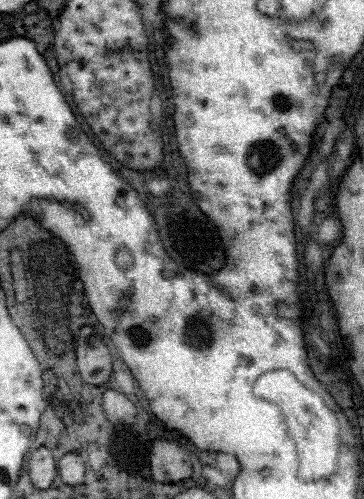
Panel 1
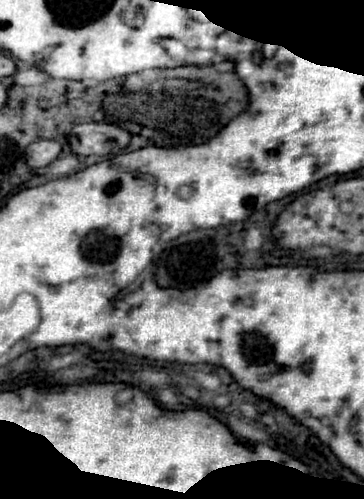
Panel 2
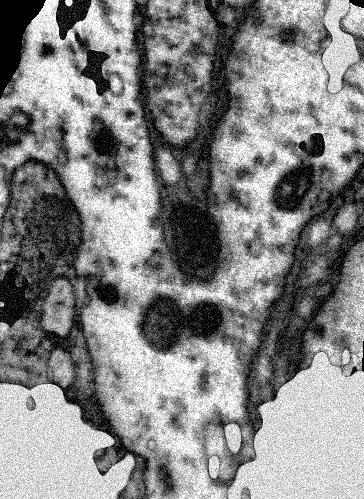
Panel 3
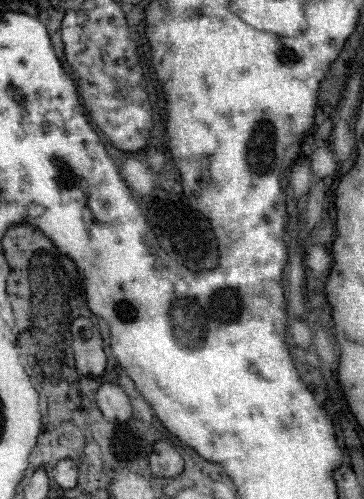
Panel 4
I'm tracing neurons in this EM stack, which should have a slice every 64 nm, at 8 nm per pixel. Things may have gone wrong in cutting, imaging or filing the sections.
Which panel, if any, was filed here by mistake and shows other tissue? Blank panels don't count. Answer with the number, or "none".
none

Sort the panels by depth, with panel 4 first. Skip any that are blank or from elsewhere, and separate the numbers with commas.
4, 3, 2, 1

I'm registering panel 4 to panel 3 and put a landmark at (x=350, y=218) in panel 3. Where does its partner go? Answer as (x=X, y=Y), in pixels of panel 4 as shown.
(x=327, y=158)

